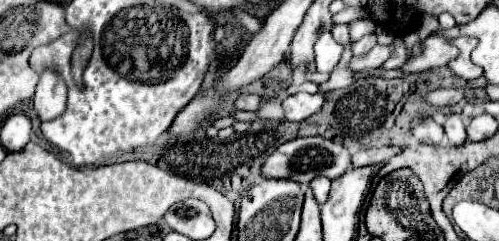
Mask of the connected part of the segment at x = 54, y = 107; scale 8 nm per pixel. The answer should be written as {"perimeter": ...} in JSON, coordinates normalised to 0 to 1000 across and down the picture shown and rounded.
{"perimeter":[[[92,295],[80,320],[68,394],[68,452],[76,461],[76,485],[84,502],[112,494],[132,444],[132,402],[136,402],[136,361],[128,361],[128,328],[120,328],[112,295]]]}

